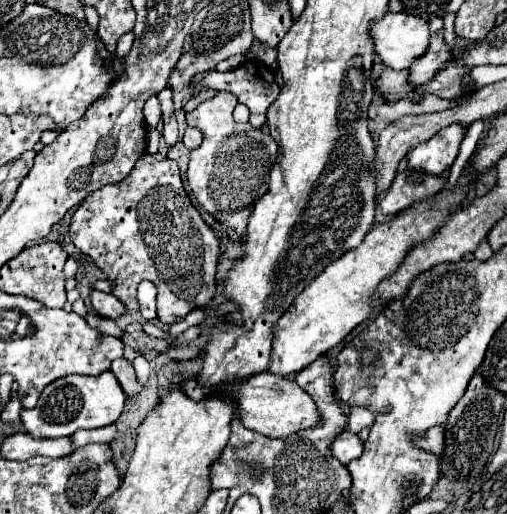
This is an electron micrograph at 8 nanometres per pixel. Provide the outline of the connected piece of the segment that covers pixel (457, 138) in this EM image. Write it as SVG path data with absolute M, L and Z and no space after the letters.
M457 123L441 129L429 141L423 141L409 151L409 167L419 167L427 173L441 175L453 165L465 133L467 127Z

